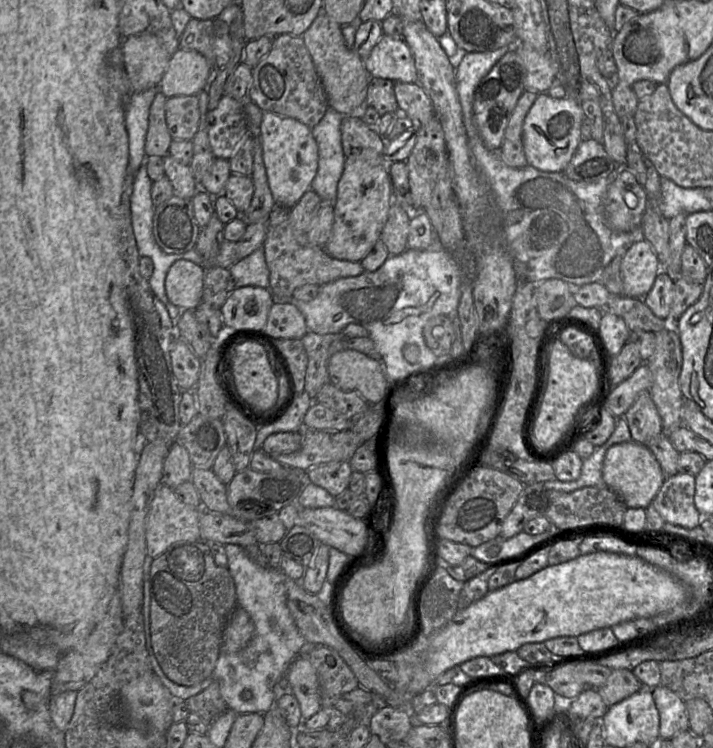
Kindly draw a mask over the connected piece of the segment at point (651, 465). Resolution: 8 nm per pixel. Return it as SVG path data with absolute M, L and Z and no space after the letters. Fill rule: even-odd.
M634 441L609 448L603 461L602 477L606 486L620 497L627 508L646 509L664 483L664 475L653 453L647 446Z

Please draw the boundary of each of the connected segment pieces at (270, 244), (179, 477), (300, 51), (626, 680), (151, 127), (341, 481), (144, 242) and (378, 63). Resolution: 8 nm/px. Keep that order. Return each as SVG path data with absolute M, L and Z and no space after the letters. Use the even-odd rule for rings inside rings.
M276 205L272 210L263 243L265 260L269 269L269 289L275 299L293 297L293 292L305 284L322 286L344 277L354 277L365 270L360 262L332 257L324 248L311 244L307 231L298 231L290 223L290 208Z
M175 440L163 462L162 483L174 489L191 479L192 470L188 451Z
M280 34L273 38L269 53L252 68L252 82L248 89L248 98L263 111L270 111L283 117L294 118L313 128L324 116L328 101L320 77L302 36Z
M611 669L606 683L597 691L607 707L626 699L642 688L642 683L632 671L627 669Z
M158 91L151 103L148 118L148 129L145 139L145 154L165 157L168 154L172 137L168 131L165 118L165 102L167 97Z
M348 461L328 462L306 471L308 481L336 497L348 488L352 468Z
M146 162L141 163L138 171L135 174L133 181L133 191L130 196L130 213L133 235L135 237L139 255L150 257L153 261L153 273L151 277L148 279L152 291L158 297L158 299L164 304L171 319L177 320L182 312L182 309L173 305L166 295L164 282L167 271L169 270L170 266L177 260L186 259L198 265L202 265L203 258L195 248L182 254L169 254L164 252L157 244L153 235L154 205L151 198L151 187L153 181L149 178L147 174L145 163Z
M383 34L370 54L362 60L371 77L418 83L414 57L402 38Z

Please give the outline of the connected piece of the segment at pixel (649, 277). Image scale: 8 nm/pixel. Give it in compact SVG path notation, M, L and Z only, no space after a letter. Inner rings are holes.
M636 238L624 251L620 265L623 295L643 299L660 270L661 265L651 245L644 238Z

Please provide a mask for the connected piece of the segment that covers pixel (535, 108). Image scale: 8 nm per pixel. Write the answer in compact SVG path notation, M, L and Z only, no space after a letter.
M547 92L538 94L527 113L522 130L522 143L528 165L545 172L563 172L582 139L581 125L585 117L580 104L572 98L553 98Z

